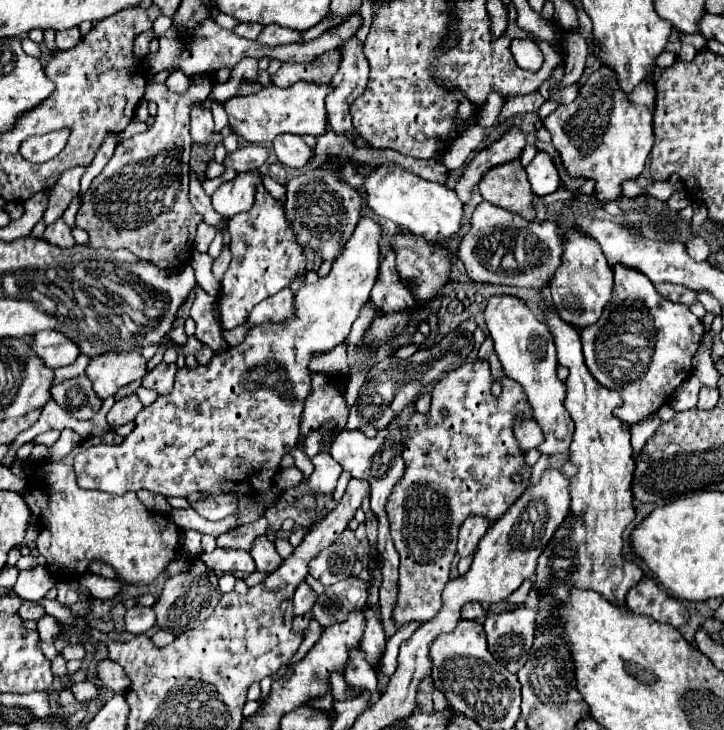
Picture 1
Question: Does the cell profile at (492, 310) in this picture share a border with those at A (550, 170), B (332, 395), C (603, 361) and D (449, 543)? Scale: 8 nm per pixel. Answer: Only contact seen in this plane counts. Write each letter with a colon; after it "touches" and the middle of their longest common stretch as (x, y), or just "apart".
A: apart
B: apart
C: apart
D: touches (522, 392)

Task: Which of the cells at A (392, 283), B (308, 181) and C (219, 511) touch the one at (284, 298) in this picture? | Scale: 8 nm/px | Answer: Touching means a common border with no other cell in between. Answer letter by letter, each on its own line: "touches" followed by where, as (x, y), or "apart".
A: apart
B: apart
C: touches (280, 321)

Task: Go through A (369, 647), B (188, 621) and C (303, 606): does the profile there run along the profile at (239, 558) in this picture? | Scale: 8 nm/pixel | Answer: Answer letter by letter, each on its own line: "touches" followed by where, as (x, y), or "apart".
A: apart
B: touches (206, 565)
C: apart

